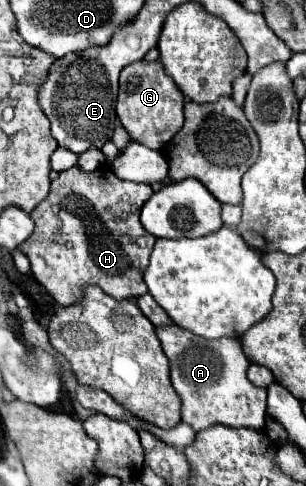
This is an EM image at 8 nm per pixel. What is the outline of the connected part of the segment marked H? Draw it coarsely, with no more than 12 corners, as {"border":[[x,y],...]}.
{"border":[[66,169],[18,249],[60,305],[148,291],[150,185]]}

